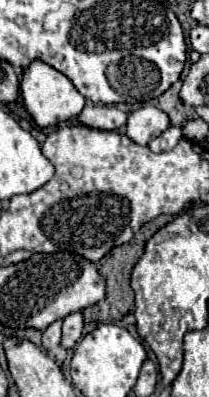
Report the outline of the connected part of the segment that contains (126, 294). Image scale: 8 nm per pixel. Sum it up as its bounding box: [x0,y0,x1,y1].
[83,215,173,323]

